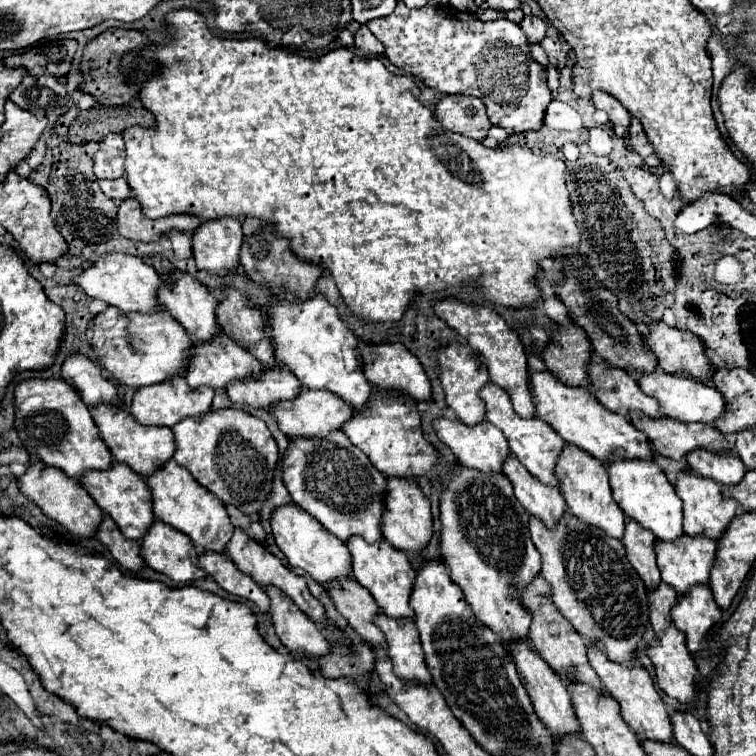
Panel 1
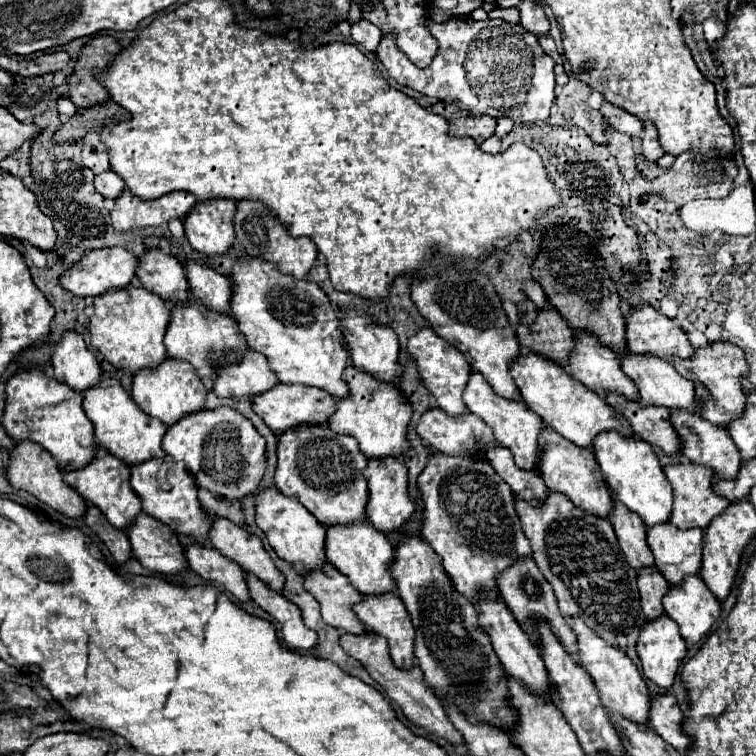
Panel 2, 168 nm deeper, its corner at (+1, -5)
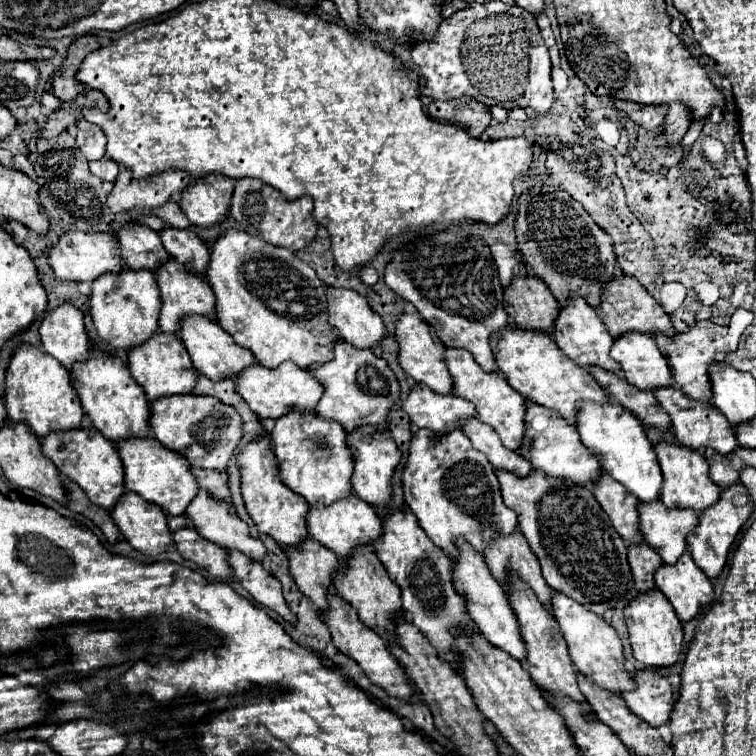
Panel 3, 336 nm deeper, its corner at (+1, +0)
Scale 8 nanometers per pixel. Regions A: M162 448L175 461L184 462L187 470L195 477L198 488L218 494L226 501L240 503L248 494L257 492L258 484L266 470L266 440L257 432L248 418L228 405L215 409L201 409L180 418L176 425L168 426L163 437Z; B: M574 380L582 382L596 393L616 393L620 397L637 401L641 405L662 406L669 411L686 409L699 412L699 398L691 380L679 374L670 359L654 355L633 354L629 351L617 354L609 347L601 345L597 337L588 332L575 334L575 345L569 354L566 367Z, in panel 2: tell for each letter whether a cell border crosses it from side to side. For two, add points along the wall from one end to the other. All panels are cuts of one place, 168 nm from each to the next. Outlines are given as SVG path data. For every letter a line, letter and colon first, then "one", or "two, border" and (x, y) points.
A: one
B: two, border (618, 355), (616, 357), (618, 366), (636, 386), (637, 400)

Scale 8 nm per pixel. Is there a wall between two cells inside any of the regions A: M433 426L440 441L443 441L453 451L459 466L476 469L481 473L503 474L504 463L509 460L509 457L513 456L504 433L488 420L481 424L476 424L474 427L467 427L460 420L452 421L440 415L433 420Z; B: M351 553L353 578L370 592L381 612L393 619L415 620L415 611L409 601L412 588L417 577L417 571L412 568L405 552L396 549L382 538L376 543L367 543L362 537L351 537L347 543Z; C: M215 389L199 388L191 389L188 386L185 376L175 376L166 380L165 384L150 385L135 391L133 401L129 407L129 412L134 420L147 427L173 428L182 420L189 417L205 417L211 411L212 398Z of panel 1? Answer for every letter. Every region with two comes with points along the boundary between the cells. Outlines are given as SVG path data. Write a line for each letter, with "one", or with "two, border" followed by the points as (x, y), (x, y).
A: one
B: one
C: one

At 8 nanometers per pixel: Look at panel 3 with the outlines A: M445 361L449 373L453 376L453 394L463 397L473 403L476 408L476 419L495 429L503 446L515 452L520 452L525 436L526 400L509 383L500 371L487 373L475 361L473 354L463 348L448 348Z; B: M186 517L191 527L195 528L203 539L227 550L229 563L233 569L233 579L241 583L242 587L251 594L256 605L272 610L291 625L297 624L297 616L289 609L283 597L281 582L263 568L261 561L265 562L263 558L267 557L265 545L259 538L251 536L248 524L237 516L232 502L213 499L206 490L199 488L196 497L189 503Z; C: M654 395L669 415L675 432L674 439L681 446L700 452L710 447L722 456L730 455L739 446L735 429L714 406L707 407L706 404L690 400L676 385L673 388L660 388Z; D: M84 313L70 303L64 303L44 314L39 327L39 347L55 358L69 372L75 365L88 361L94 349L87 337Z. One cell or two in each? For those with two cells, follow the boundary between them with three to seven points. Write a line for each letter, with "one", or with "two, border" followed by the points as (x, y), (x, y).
A: one
B: two, border (228, 552), (236, 549), (260, 562)
C: one
D: one

